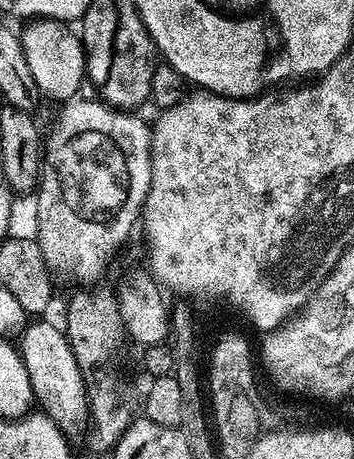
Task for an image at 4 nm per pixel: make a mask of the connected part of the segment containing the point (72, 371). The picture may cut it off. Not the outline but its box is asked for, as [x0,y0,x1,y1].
[18,319,87,431]

